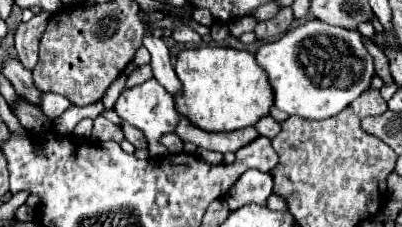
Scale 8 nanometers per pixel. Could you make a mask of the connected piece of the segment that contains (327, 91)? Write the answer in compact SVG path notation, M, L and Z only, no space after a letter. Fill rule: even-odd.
M306 19L282 39L260 45L256 61L266 71L272 85L274 107L310 121L340 113L370 87L374 75L374 63L360 33L322 23L320 19Z

